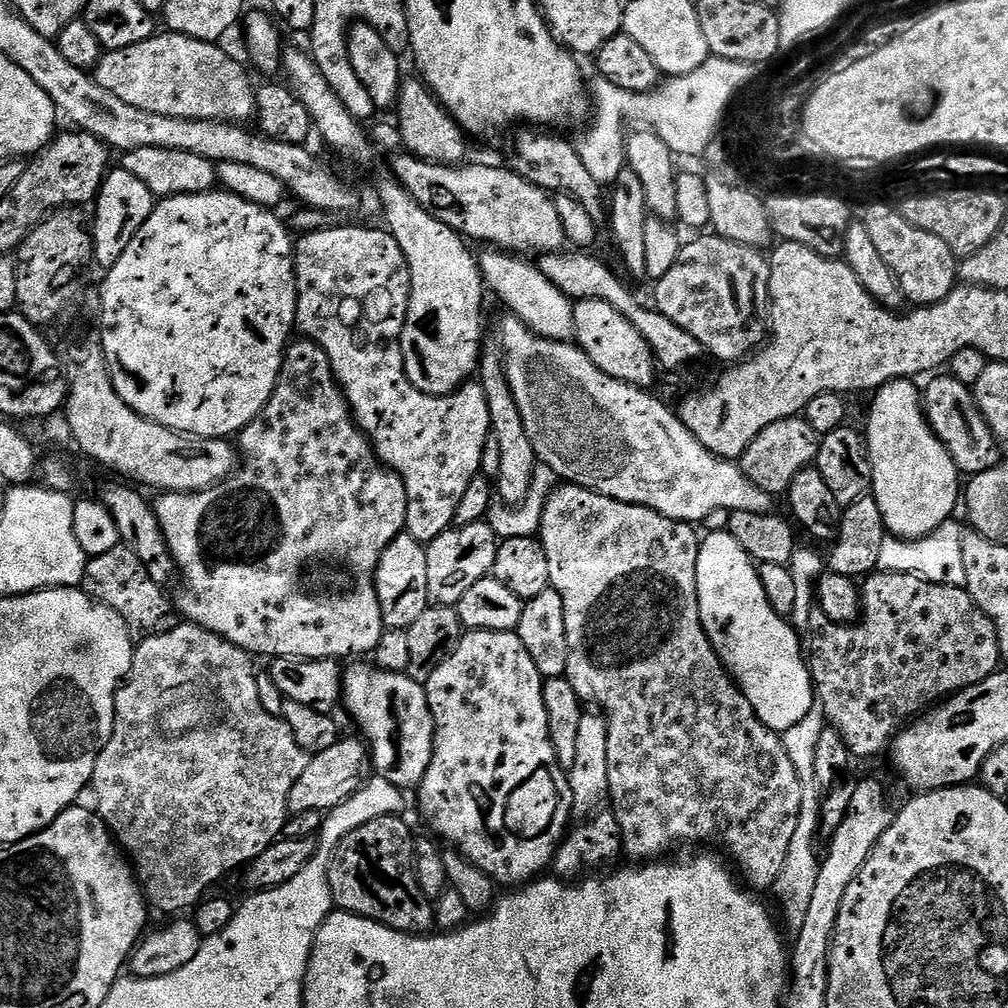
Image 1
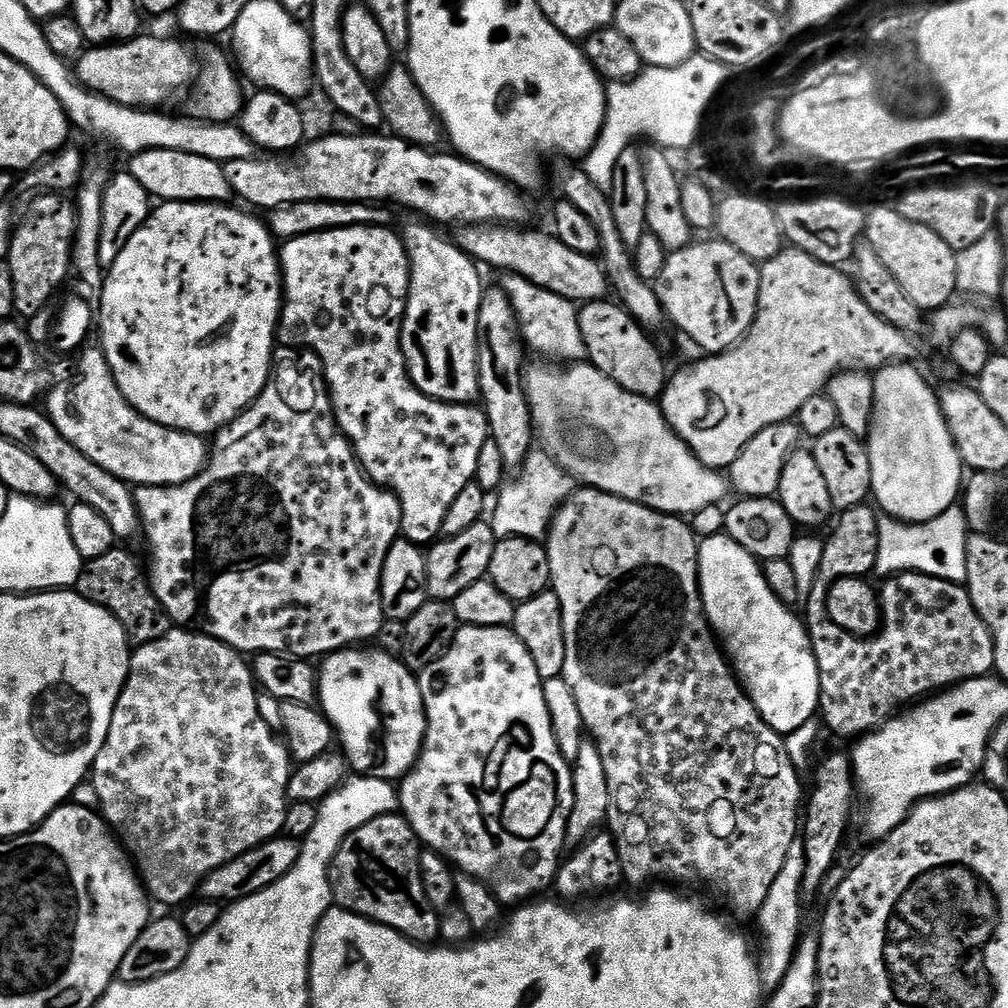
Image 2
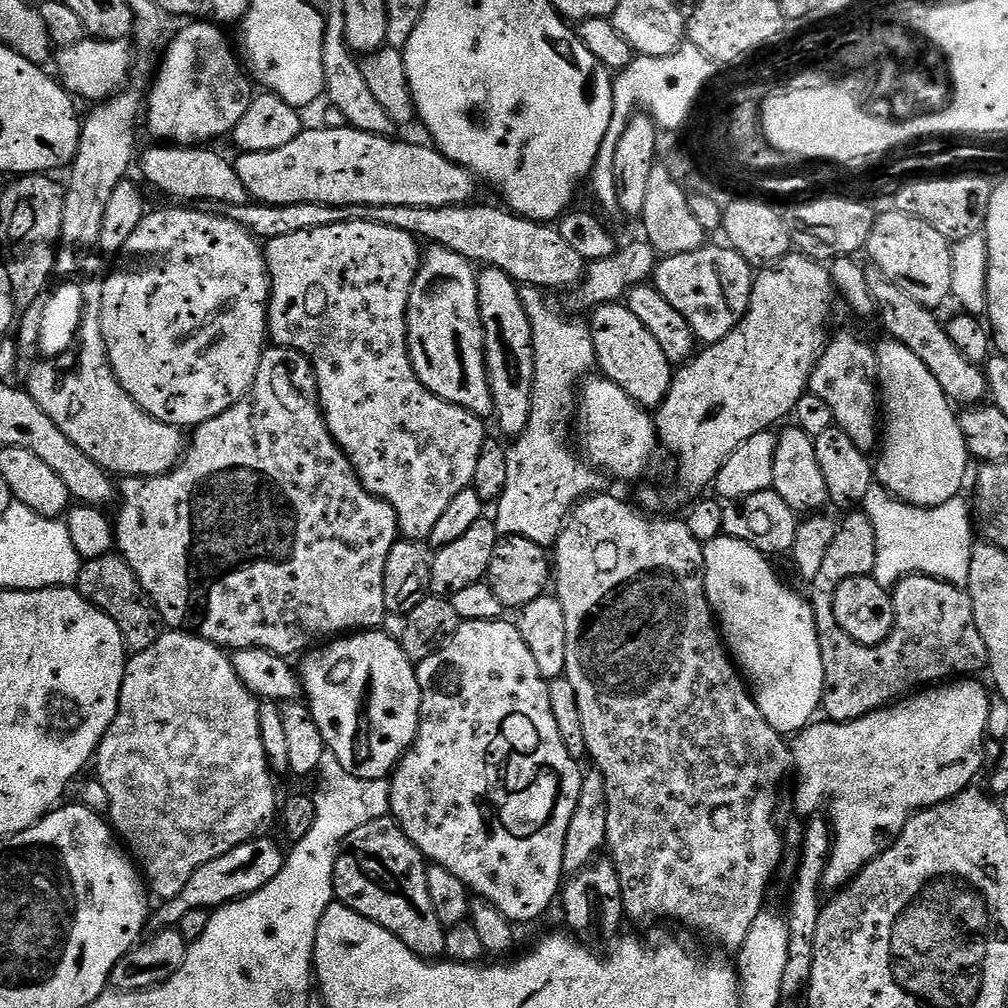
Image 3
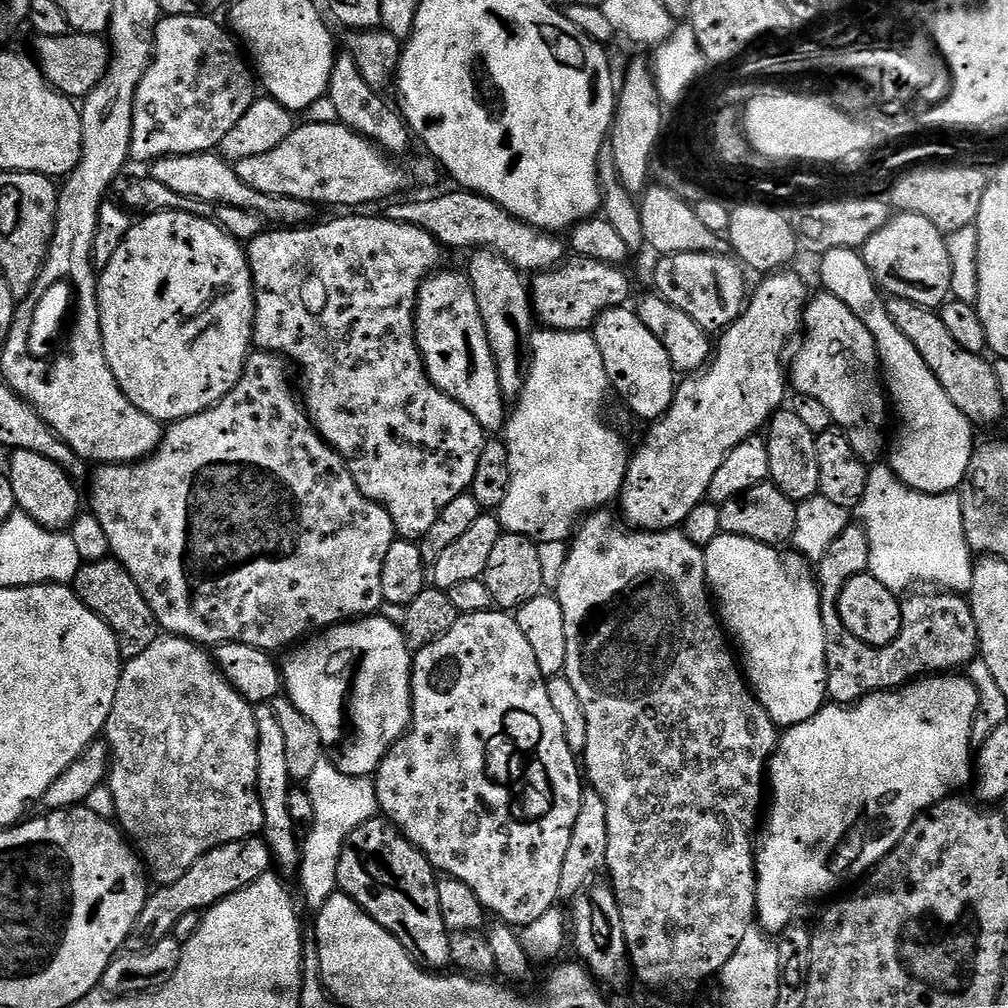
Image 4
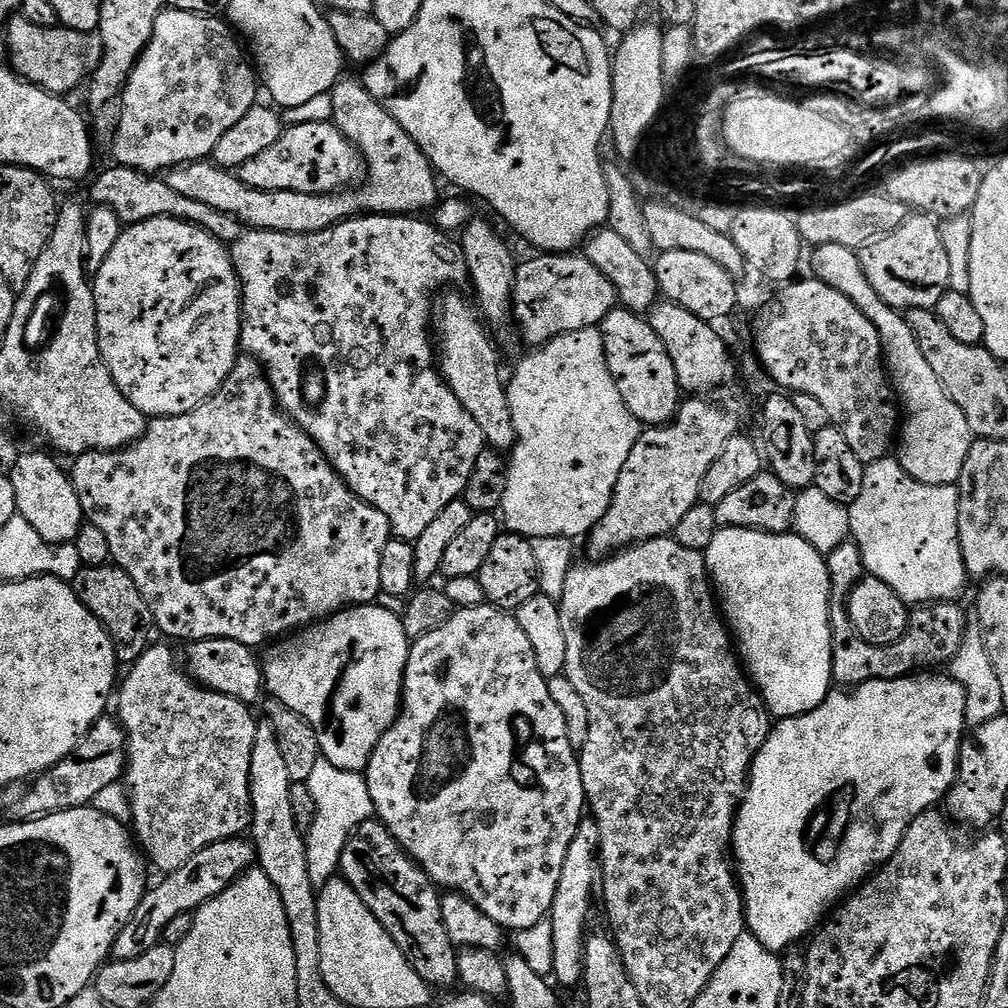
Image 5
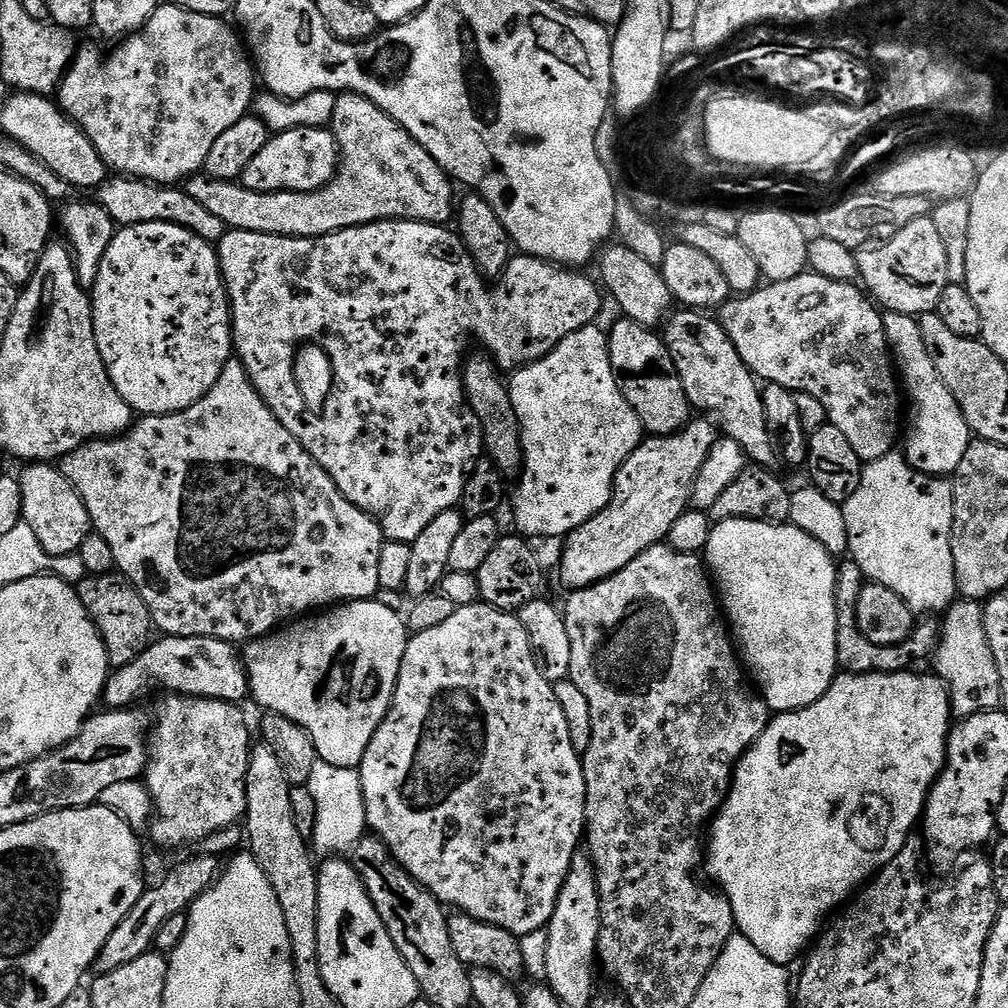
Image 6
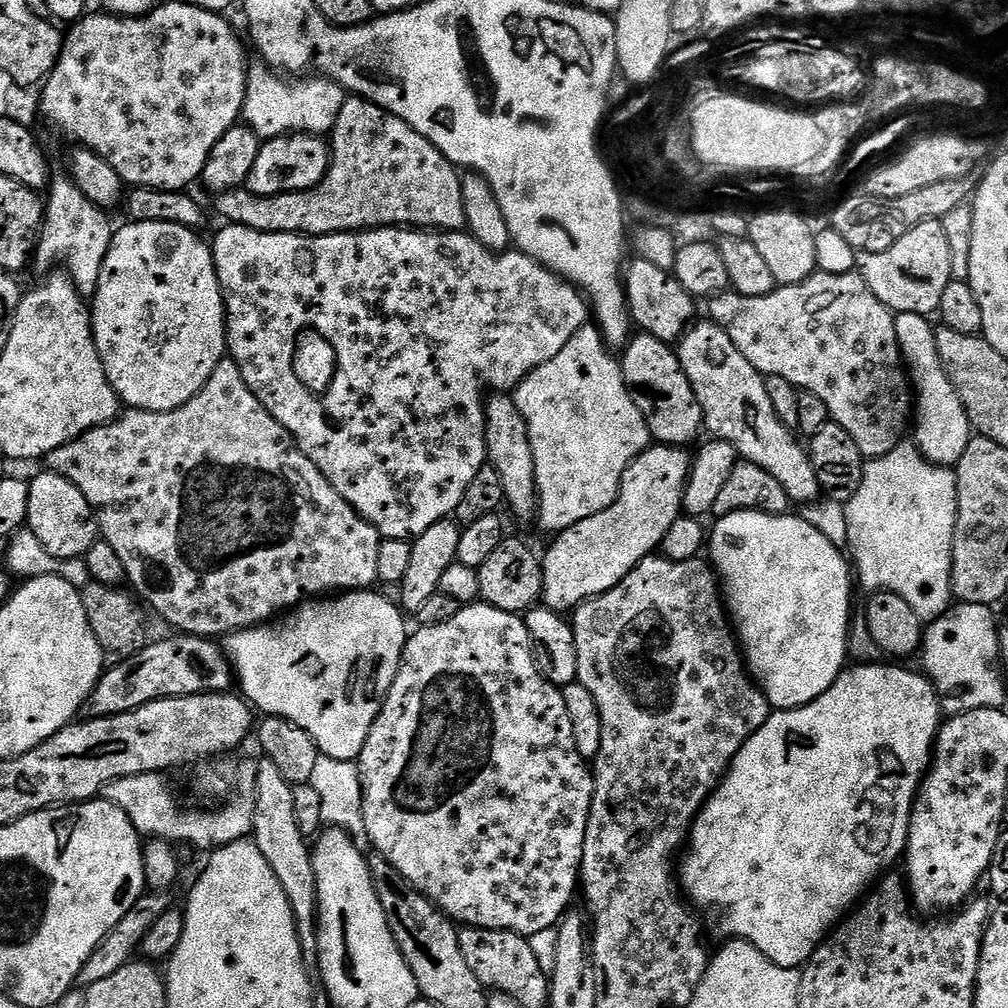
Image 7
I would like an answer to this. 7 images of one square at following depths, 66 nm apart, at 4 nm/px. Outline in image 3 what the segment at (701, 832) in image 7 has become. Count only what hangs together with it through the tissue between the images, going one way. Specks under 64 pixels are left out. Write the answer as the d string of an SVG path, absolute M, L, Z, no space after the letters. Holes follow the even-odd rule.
M960 678L955 682L944 682L939 686L928 686L899 702L893 703L886 708L879 708L877 712L866 714L857 720L851 720L845 724L834 724L831 722L813 722L807 728L795 737L796 741L791 741L790 751L792 754L792 768L794 769L794 780L796 776L796 808L804 815L804 818L811 817L813 814L821 811L823 804L828 804L832 811L830 823L834 833L834 843L832 854L828 861L828 866L824 870L823 883L832 887L832 890L839 889L841 886L854 879L861 870L868 865L880 852L884 852L889 846L900 837L900 831L906 826L906 822L911 816L924 808L929 808L935 804L942 803L943 800L950 799L951 796L958 795L959 792L965 791L968 784L980 772L980 767L984 764L984 740L988 730L988 719L990 718L993 697L988 696L988 692L979 684L976 678Z

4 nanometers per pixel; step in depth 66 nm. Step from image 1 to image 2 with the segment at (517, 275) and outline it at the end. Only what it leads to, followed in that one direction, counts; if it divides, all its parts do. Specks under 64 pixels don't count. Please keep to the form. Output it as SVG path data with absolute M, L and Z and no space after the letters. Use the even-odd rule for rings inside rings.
M508 274L503 279L502 287L512 303L520 335L531 351L533 348L541 352L544 355L541 357L552 362L580 362L587 357L588 351L580 329L580 314L573 301L550 294L550 290L542 290L542 286L534 286L534 282L521 276Z

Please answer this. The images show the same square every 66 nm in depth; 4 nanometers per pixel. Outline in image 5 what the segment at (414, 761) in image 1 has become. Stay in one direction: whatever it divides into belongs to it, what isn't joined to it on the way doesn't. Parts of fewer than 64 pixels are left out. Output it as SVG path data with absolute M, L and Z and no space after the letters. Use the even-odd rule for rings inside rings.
M379 603L362 604L345 608L267 649L268 657L262 660L264 686L271 699L282 702L294 710L316 732L320 743L321 757L331 767L350 770L353 774L365 771L386 730L400 715L404 691L404 671L408 665L410 641L404 629L403 619L388 608L379 608Z

